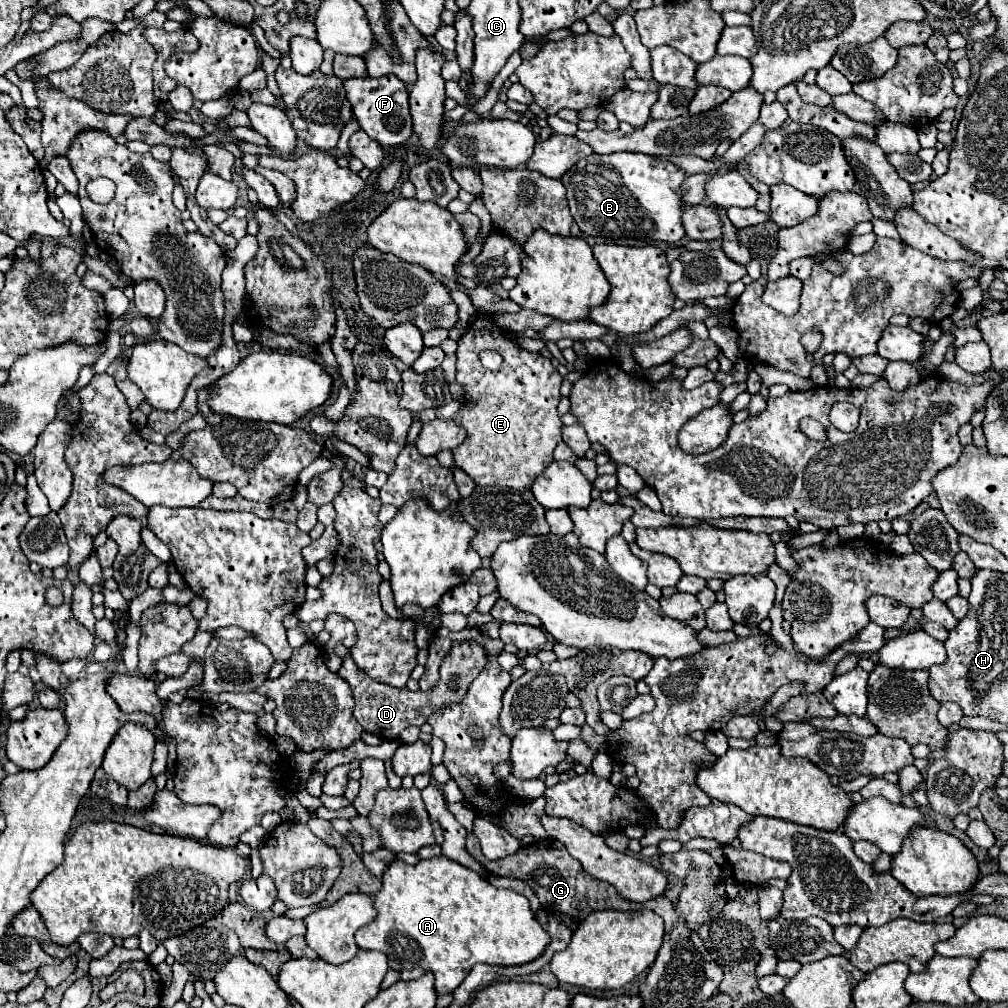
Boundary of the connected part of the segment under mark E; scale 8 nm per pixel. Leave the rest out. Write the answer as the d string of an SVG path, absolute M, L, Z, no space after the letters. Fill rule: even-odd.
M478 314L468 332L458 338L456 380L466 388L466 396L454 420L468 430L468 436L452 450L454 464L478 486L530 488L530 482L550 464L552 450L562 440L562 422L556 412L560 372L548 358L520 350L492 322L492 316ZM488 348L504 356L500 372L490 372L480 364L480 352Z

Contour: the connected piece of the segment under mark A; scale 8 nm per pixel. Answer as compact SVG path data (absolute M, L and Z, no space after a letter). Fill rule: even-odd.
M438 856L438 858L430 858L430 860L422 860L420 864L416 866L410 866L406 862L392 862L388 868L386 868L386 874L382 878L382 890L374 896L374 908L378 912L376 920L364 928L358 930L356 934L356 944L362 948L362 950L380 950L386 954L388 958L388 966L396 972L400 972L400 980L414 980L414 978L420 978L424 976L426 972L432 972L436 982L434 982L434 988L436 988L436 994L452 994L460 984L462 980L468 976L468 972L472 970L474 964L482 962L482 964L496 964L496 966L522 966L522 964L528 964L536 958L540 958L546 950L546 946L550 944L550 934L536 922L530 906L528 906L528 900L522 896L522 894L516 894L512 890L502 890L502 888L494 888L490 886L490 882L486 882L480 874L476 874L474 870L454 862L454 860L448 860L446 856Z

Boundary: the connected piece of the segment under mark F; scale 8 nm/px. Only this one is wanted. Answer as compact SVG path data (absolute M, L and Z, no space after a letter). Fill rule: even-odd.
M388 74L382 78L350 78L350 80L344 80L342 84L346 90L348 102L352 104L352 114L356 116L362 130L372 140L376 140L382 146L398 146L412 136L408 88L398 76Z

